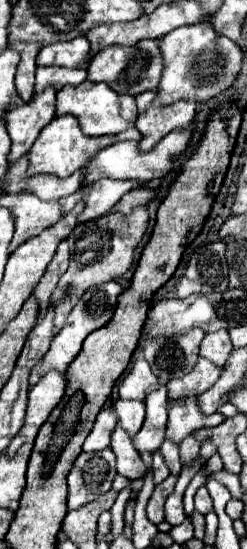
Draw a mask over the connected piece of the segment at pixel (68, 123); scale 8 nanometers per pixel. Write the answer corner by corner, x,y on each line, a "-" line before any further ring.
62,115
62,117
56,117
52,123
48,123
42,133
38,135
36,143
30,147
28,151
28,173
30,175
42,175
42,173
52,173
56,177
68,177
72,175
74,171
82,169
100,149
106,149
108,145
116,143
116,141
140,141
140,133
132,127
132,129
126,129
118,135
104,135
104,137
86,137
80,127
78,127
78,121
72,117
72,115

